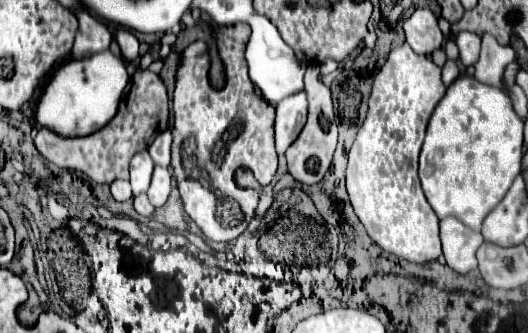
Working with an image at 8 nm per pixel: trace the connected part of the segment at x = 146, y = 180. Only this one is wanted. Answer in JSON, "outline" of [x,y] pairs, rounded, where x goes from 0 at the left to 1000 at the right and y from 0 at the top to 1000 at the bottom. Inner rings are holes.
{"outline":[[[280,453],[254,465],[254,477],[246,489],[246,556],[250,556],[254,586],[277,580],[277,568],[284,556],[284,526],[288,526],[288,477],[284,477]]]}

